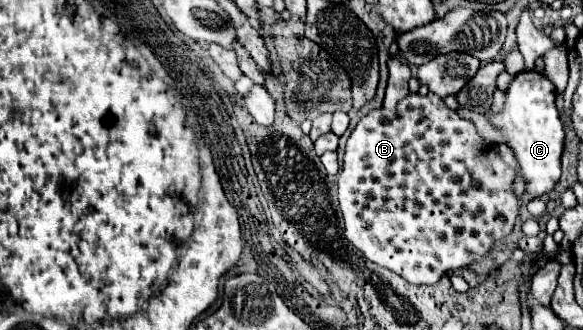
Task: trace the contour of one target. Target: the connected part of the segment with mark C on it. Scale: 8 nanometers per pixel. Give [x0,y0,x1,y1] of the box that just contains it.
[487,71,563,197]

